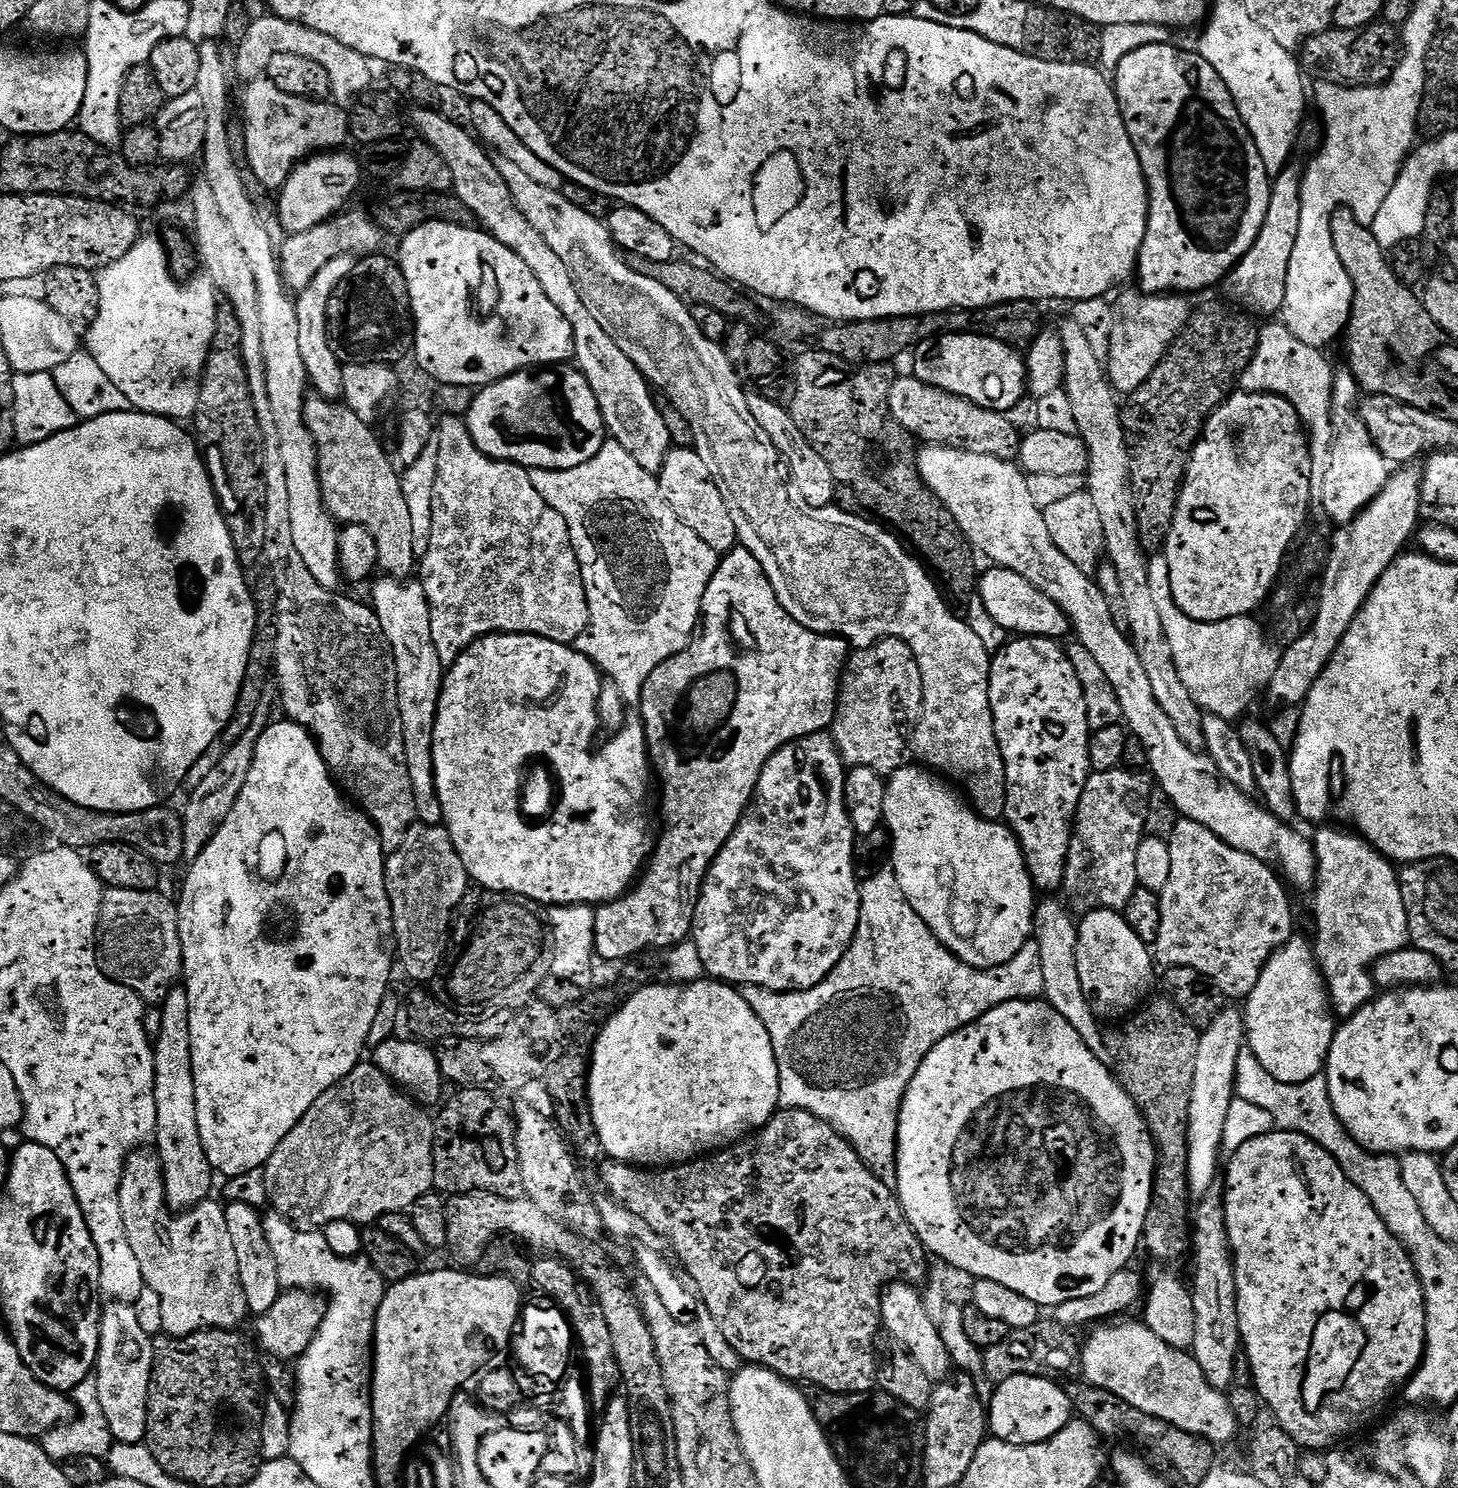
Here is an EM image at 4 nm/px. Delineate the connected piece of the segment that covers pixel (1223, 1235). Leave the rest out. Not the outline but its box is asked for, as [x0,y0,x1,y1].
[1190,1191,1242,1389]

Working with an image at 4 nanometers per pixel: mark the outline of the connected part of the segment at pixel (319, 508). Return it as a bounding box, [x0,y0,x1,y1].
[195,40,342,590]

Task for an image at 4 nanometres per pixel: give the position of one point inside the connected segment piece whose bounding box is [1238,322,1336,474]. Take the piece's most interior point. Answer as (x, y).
(1282, 363)

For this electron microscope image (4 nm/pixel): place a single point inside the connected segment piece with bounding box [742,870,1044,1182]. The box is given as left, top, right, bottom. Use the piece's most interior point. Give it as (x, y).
(847, 1050)

